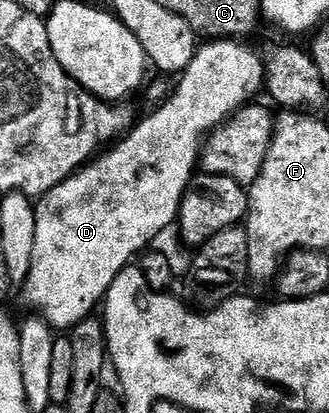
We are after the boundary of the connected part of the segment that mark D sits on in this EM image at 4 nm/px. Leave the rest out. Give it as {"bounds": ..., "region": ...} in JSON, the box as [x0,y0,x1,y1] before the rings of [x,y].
{"bounds":[22,40,265,332],"region":[[[244,40],[205,41],[203,45],[197,49],[194,60],[190,60],[190,64],[184,69],[183,74],[179,75],[177,82],[180,83],[177,84],[176,91],[165,100],[164,106],[158,107],[149,118],[141,117],[139,121],[133,125],[132,129],[123,135],[115,145],[105,149],[99,157],[89,161],[87,165],[77,170],[75,174],[70,175],[62,184],[55,186],[49,194],[44,195],[43,198],[35,203],[36,235],[34,236],[34,256],[32,257],[32,267],[28,273],[28,279],[22,283],[22,290],[24,290],[25,300],[36,309],[33,311],[38,312],[39,317],[43,318],[49,326],[60,332],[68,332],[71,331],[72,327],[80,323],[82,319],[89,317],[89,315],[95,311],[92,309],[94,309],[96,305],[97,309],[97,307],[105,301],[110,284],[114,284],[114,280],[120,277],[121,271],[129,269],[131,262],[128,261],[130,261],[132,257],[133,261],[141,252],[147,251],[149,247],[151,247],[155,237],[158,236],[158,232],[161,232],[161,230],[167,226],[171,226],[175,223],[176,214],[180,211],[182,196],[186,192],[188,183],[192,181],[198,170],[202,139],[211,134],[216,127],[227,122],[236,111],[241,110],[243,106],[249,105],[249,103],[255,99],[252,97],[254,97],[259,90],[261,93],[261,91],[265,89],[265,59],[262,57],[262,54],[260,58],[259,52],[251,50],[251,48],[247,46],[248,44],[249,43]]]}

